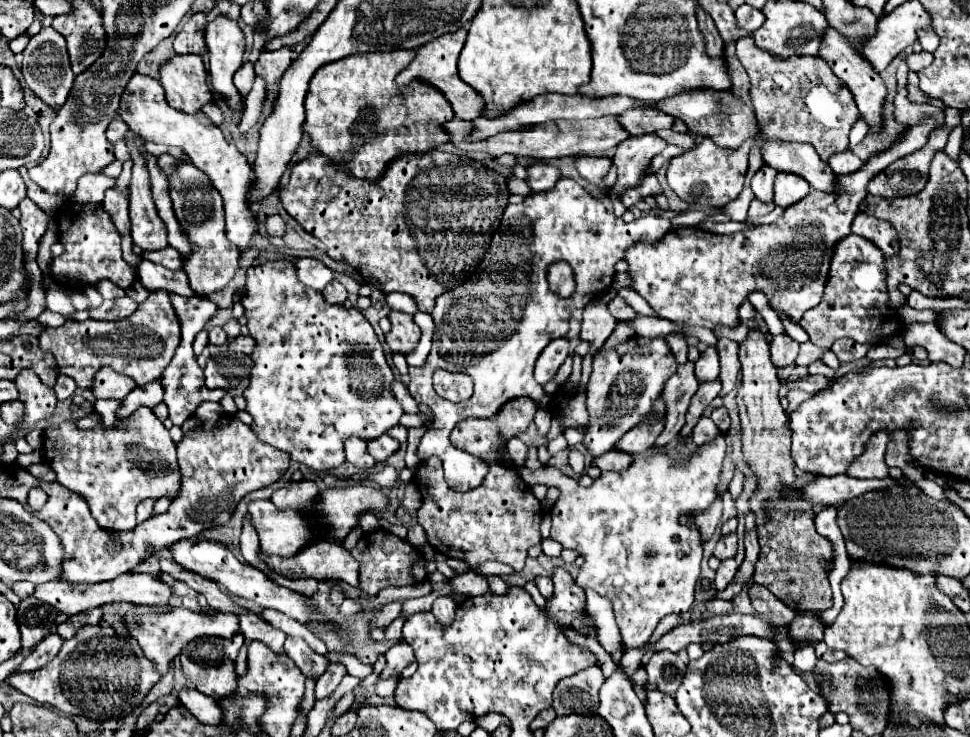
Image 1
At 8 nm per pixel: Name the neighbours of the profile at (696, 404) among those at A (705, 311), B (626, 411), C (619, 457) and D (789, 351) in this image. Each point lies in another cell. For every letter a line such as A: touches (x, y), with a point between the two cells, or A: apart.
A: apart
B: apart
C: apart
D: apart

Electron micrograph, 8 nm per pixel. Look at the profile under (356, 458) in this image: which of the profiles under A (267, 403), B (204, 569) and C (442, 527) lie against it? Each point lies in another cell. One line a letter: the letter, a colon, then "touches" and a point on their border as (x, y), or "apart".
A: touches (346, 440)
B: apart
C: apart

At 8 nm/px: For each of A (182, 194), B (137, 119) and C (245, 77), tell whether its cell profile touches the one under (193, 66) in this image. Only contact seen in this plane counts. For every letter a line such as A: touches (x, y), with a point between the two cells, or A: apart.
A: apart
B: touches (171, 104)
C: apart

